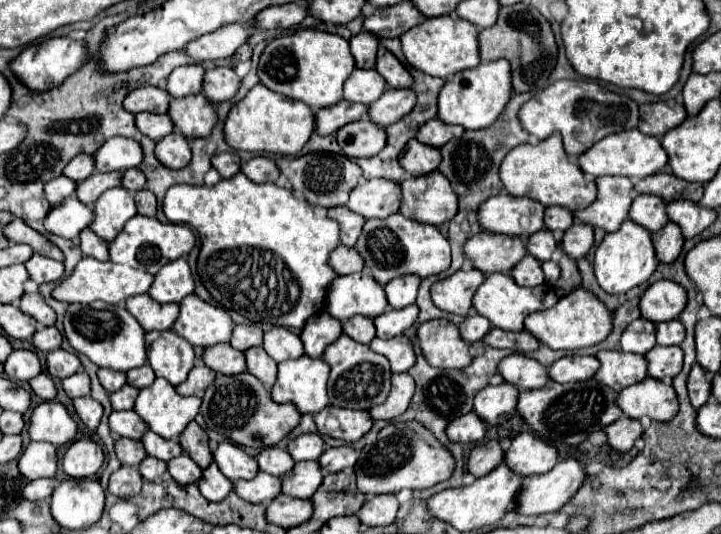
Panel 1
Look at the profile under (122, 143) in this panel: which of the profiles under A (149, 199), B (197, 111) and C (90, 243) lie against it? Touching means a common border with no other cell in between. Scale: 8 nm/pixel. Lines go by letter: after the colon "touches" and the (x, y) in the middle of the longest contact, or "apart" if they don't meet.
A: apart
B: apart
C: apart

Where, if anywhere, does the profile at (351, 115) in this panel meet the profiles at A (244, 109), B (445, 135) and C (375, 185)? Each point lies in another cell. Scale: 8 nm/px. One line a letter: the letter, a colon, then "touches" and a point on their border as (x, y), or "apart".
A: touches (315, 121)
B: apart
C: apart

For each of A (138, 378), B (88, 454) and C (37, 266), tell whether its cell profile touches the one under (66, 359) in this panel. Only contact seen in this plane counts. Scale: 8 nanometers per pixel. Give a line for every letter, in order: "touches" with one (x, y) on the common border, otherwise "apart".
A: apart
B: apart
C: apart

